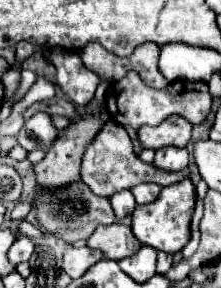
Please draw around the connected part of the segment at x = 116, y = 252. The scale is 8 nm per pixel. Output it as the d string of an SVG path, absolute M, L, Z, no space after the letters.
M123 223L97 227L95 233L87 239L87 245L91 249L101 249L105 253L105 257L113 259L113 261L125 259L141 247L141 243L135 239L131 227L123 225Z

